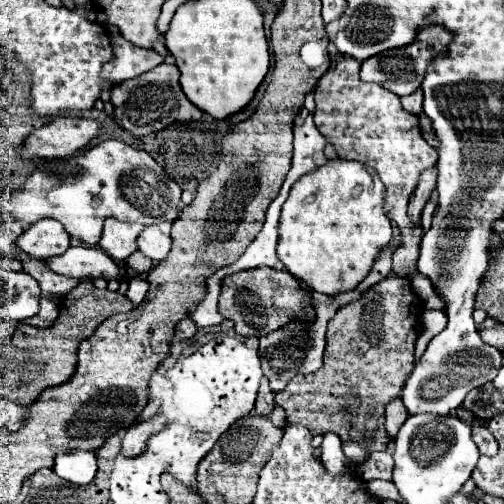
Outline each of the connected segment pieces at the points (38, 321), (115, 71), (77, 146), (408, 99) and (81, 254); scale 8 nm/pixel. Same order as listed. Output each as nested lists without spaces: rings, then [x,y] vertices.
[[[42,294],[38,314],[36,314],[36,316],[32,316],[32,318],[28,318],[28,320],[26,320],[26,324],[36,326],[36,328],[48,328],[48,326],[52,326],[52,324],[54,324],[56,316],[58,316],[58,304],[52,300],[52,296],[50,296],[50,294]]]
[[[110,26],[108,32],[112,36],[114,58],[104,66],[104,78],[108,78],[110,82],[120,84],[120,82],[124,82],[128,78],[136,78],[136,76],[152,70],[160,62],[164,62],[164,58],[160,54],[156,54],[154,50],[140,50],[138,46],[128,44],[114,26]]]
[[[58,116],[52,122],[36,128],[20,148],[24,158],[66,158],[82,150],[98,132],[100,122],[90,118]]]
[[[418,88],[416,92],[400,98],[402,100],[402,108],[410,114],[420,114],[422,112],[422,90]]]
[[[70,246],[64,254],[44,260],[44,264],[56,274],[78,280],[96,276],[102,276],[104,280],[126,278],[126,272],[118,268],[118,264],[108,258],[108,254],[104,254],[100,248],[90,246]]]

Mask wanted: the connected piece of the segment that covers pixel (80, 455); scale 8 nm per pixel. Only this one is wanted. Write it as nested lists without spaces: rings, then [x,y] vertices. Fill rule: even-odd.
[[[86,450],[60,452],[54,460],[54,472],[66,482],[84,486],[94,480],[96,474],[96,454]]]

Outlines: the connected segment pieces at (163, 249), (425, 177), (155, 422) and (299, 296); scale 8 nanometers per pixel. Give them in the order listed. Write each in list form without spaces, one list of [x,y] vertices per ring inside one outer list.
[[[148,226],[138,236],[138,250],[154,262],[160,262],[162,258],[166,258],[166,254],[170,252],[170,246],[172,246],[172,238],[162,234],[156,226]]]
[[[430,168],[430,170],[426,170],[426,172],[420,176],[420,182],[418,182],[414,194],[410,196],[408,212],[412,212],[412,222],[414,222],[414,226],[420,222],[422,208],[424,208],[426,202],[430,200],[434,188],[436,188],[436,168]]]
[[[150,418],[146,422],[130,426],[122,438],[122,450],[126,454],[140,454],[144,442],[148,440],[148,434],[152,434],[152,430],[160,430],[160,426],[164,426],[164,418]]]
[[[268,266],[228,274],[220,286],[218,312],[234,322],[234,330],[240,336],[258,336],[258,338],[272,330],[278,330],[280,326],[284,326],[284,322],[290,322],[292,318],[296,320],[314,318],[312,298],[298,284],[298,280],[286,270],[274,270]]]

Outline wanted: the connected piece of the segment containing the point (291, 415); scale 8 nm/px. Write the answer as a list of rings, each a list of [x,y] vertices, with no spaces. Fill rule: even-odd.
[[[388,276],[382,282],[374,284],[372,288],[368,288],[360,300],[346,304],[344,308],[340,308],[336,312],[336,316],[328,322],[328,332],[326,332],[326,352],[324,352],[324,364],[318,372],[310,374],[310,376],[296,376],[290,380],[290,384],[282,390],[276,392],[274,400],[278,406],[282,406],[286,410],[286,418],[290,424],[302,424],[306,426],[312,434],[326,434],[326,432],[336,432],[342,440],[360,440],[364,434],[364,416],[366,414],[374,414],[380,420],[380,428],[374,432],[374,444],[370,446],[368,452],[374,450],[386,450],[386,444],[392,440],[388,438],[386,430],[384,430],[384,406],[400,396],[400,390],[404,386],[404,380],[408,378],[408,374],[414,368],[414,342],[418,338],[416,334],[416,326],[420,324],[420,300],[418,296],[412,292],[410,280],[408,278],[398,278],[398,276]],[[336,336],[370,336],[370,340],[364,340],[364,346],[358,352],[352,352],[348,366],[342,366],[338,370],[336,366]],[[312,410],[318,410],[322,414],[326,414],[330,418],[328,424],[312,424],[310,422],[310,414]]]

